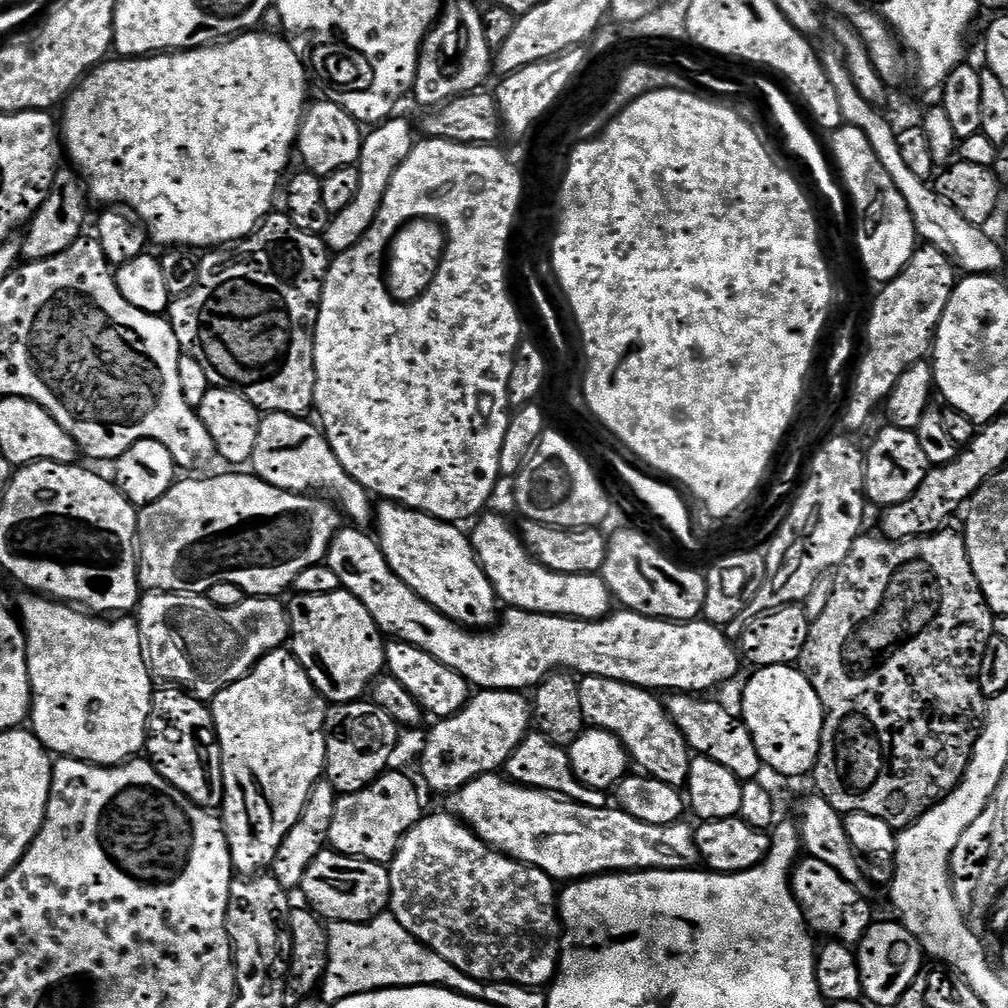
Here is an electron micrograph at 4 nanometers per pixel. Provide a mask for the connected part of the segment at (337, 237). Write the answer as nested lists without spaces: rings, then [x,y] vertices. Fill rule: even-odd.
[[[389,118],[381,120],[371,130],[364,132],[362,150],[358,154],[358,162],[354,167],[358,174],[362,174],[361,186],[358,186],[358,194],[338,214],[332,216],[331,222],[326,226],[322,234],[324,244],[329,253],[339,254],[350,250],[370,230],[374,218],[378,218],[378,210],[382,206],[382,198],[386,198],[386,189],[390,186],[394,173],[406,158],[410,158],[410,150],[416,145],[418,132],[412,129],[408,120],[396,120]]]

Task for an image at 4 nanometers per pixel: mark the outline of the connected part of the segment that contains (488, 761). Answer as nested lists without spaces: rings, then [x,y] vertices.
[[[490,688],[477,691],[465,708],[435,723],[424,740],[420,772],[430,791],[451,794],[480,776],[499,773],[507,765],[510,754],[528,736],[534,721],[529,697],[523,691]]]

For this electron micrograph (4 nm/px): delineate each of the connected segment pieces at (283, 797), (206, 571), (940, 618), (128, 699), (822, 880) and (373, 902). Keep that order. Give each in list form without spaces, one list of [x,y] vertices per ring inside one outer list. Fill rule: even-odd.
[[[282,647],[263,656],[238,682],[223,688],[210,702],[210,707],[222,758],[224,833],[233,869],[247,878],[271,869],[274,854],[278,854],[278,846],[282,846],[282,838],[290,834],[290,826],[298,822],[310,798],[310,790],[324,776],[324,723],[329,705],[310,682],[295,654]]]
[[[228,470],[225,476],[208,476],[205,480],[177,479],[158,502],[150,502],[139,509],[136,518],[136,531],[138,533],[138,559],[140,562],[140,586],[144,592],[187,592],[189,594],[207,594],[218,582],[230,582],[244,591],[245,597],[274,596],[279,597],[280,592],[288,592],[291,589],[294,578],[306,570],[306,566],[314,566],[321,563],[327,557],[328,547],[336,533],[342,527],[342,513],[331,499],[319,500],[316,494],[305,494],[303,492],[287,492],[278,490],[278,486],[270,486],[264,480],[260,480],[254,474],[243,476],[243,471]]]
[[[948,531],[931,532],[929,536],[914,536],[910,540],[889,540],[879,535],[861,534],[854,542],[850,554],[846,554],[843,564],[835,569],[830,602],[826,602],[826,610],[822,610],[822,614],[818,614],[818,618],[809,623],[806,646],[802,646],[798,661],[800,671],[804,673],[810,686],[814,686],[814,694],[818,694],[824,711],[822,738],[814,769],[815,791],[841,814],[874,814],[874,818],[882,818],[882,822],[897,830],[910,827],[918,818],[922,818],[922,814],[929,812],[939,800],[944,800],[960,785],[970,766],[974,746],[984,729],[986,698],[982,694],[980,671],[982,654],[986,654],[986,642],[990,642],[994,635],[997,617],[982,594],[982,586],[978,586],[978,578],[974,578],[974,566],[970,566],[970,554],[966,550],[963,535],[959,531]]]
[[[39,594],[24,595],[28,596],[20,600],[18,619],[24,629],[32,687],[30,731],[60,758],[111,766],[139,757],[148,743],[154,681],[135,619],[105,618]]]
[[[804,858],[792,870],[792,893],[804,911],[804,918],[813,933],[821,932],[824,938],[840,941],[849,946],[859,945],[866,930],[873,924],[872,908],[863,900],[861,889],[855,888],[838,870],[826,866],[826,862],[818,862]]]
[[[326,850],[310,862],[306,878],[302,878],[299,891],[304,892],[307,907],[328,922],[365,924],[389,911],[390,874],[388,868],[378,862],[347,856],[341,852]]]

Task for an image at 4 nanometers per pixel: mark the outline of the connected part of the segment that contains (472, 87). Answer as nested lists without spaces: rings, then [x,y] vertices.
[[[472,4],[447,5],[420,48],[414,97],[424,110],[439,108],[448,100],[481,91],[493,72],[494,49],[486,42],[481,9]]]

